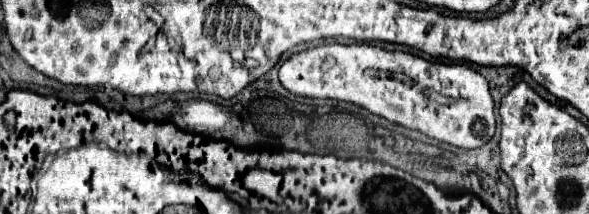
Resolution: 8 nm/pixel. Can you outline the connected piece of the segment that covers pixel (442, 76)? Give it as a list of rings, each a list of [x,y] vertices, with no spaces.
[[[327,44],[287,58],[279,68],[279,80],[295,96],[351,102],[457,148],[481,148],[495,134],[495,104],[489,84],[465,64],[435,64],[415,54],[387,52],[369,44],[349,44],[347,48]]]

